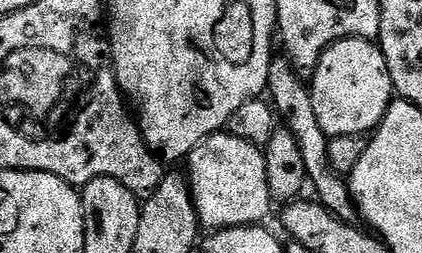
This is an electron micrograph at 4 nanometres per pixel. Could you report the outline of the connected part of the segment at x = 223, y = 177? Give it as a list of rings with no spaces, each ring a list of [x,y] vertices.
[[[220,131],[207,137],[185,159],[185,176],[195,198],[195,210],[204,230],[232,229],[242,225],[266,222],[267,212],[273,209],[266,179],[264,150]]]

